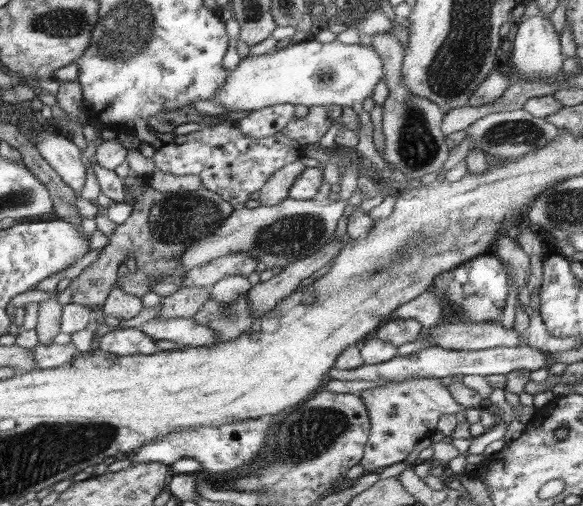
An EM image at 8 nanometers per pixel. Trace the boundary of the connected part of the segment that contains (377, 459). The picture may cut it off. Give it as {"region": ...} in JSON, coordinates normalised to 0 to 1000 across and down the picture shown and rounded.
{"region":[[[739,747],[683,751],[619,773],[614,781],[635,816],[635,875],[630,875],[626,899],[617,911],[630,933],[657,929],[676,915],[695,911],[712,875],[719,875],[726,864],[732,864],[736,852],[750,844],[750,828],[756,820],[796,816],[799,808],[774,785],[767,765]]]}

